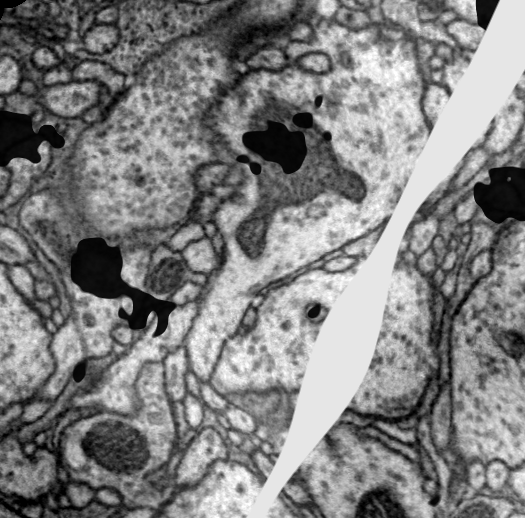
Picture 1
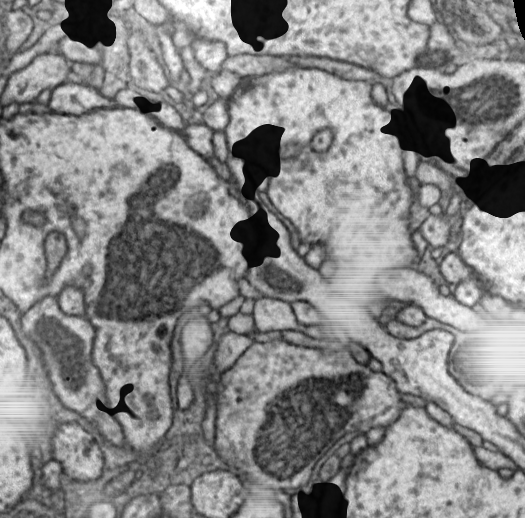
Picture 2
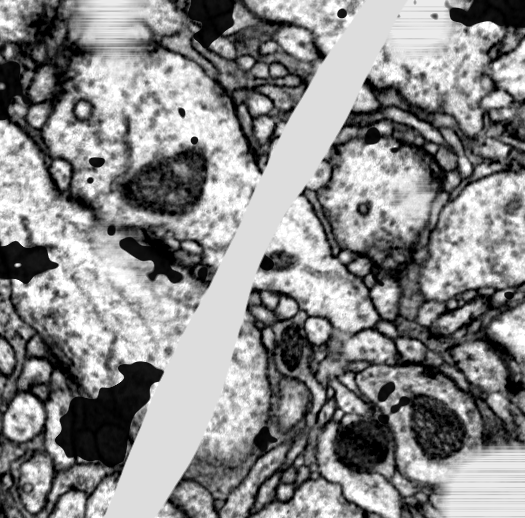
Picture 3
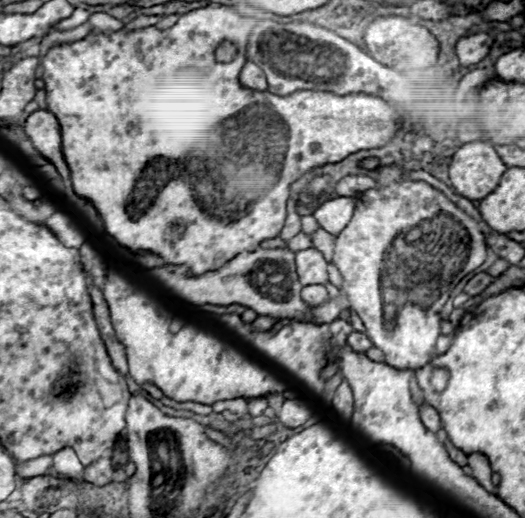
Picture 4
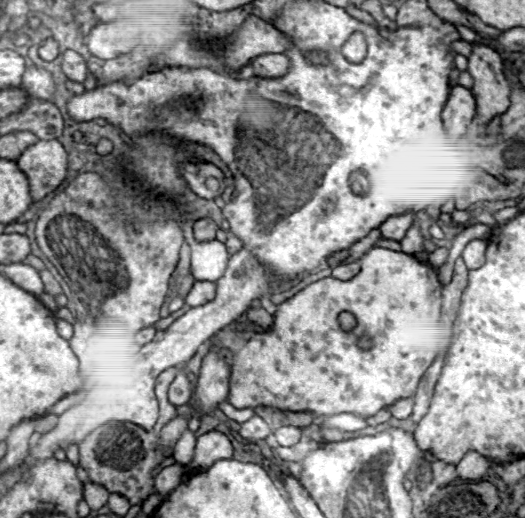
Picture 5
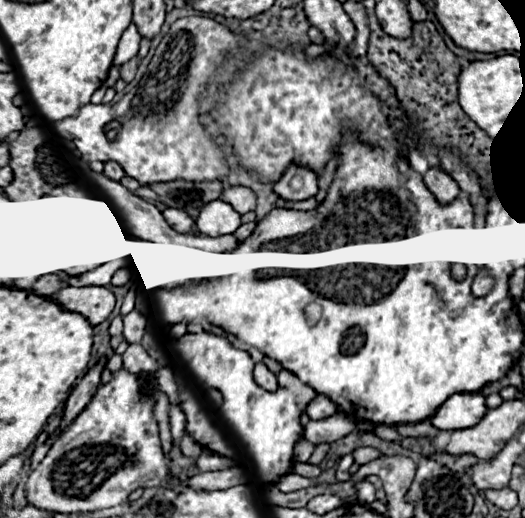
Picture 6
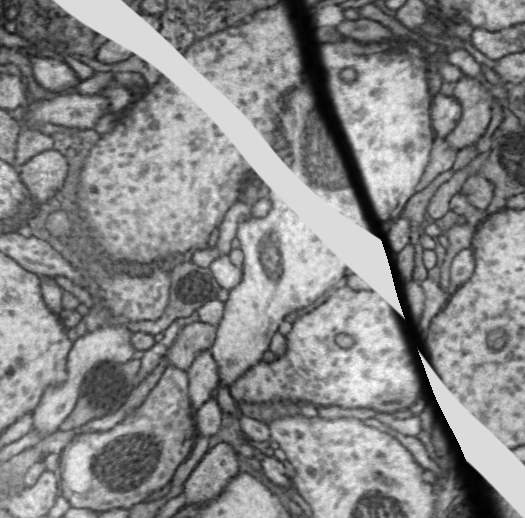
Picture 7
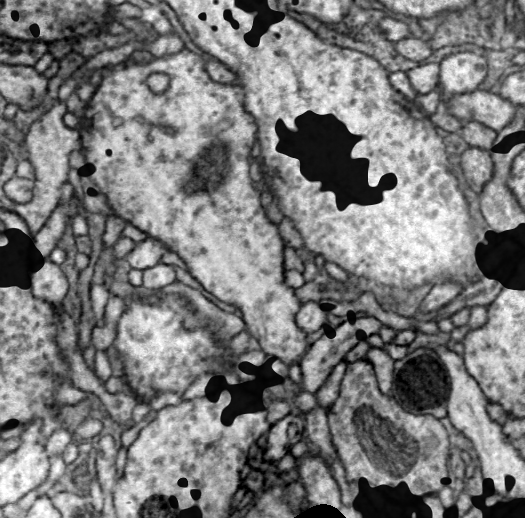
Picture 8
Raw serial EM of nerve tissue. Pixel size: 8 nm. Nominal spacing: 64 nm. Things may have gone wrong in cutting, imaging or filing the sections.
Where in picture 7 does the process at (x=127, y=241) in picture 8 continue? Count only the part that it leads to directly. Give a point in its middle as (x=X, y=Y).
(x=399, y=238)

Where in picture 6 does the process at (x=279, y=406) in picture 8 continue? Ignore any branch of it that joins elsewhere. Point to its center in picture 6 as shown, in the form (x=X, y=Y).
(x=134, y=325)

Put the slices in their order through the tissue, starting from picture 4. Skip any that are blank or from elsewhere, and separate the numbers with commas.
4, 2, 5, 6, 1, 7, 3, 8

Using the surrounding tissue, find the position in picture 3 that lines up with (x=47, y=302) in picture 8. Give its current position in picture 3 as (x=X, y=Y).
(x=325, y=45)

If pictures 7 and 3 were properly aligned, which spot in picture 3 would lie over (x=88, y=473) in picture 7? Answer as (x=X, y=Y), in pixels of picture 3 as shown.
(x=441, y=466)

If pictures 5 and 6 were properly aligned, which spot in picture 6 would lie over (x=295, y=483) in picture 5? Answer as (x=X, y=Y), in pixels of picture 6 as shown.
(x=91, y=391)

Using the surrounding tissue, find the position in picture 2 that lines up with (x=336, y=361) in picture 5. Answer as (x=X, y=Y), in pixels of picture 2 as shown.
(x=346, y=165)

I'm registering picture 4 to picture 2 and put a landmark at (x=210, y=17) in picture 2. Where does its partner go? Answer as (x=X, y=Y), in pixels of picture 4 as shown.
(x=33, y=239)

